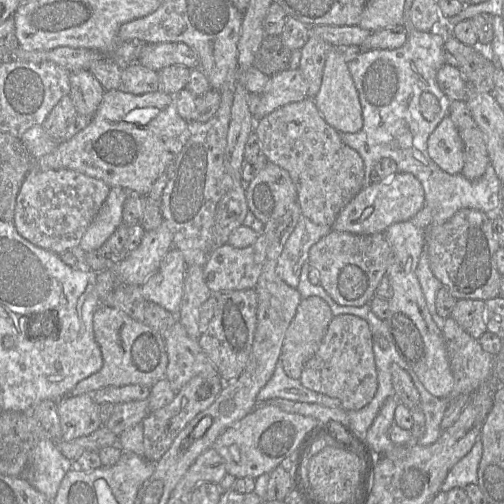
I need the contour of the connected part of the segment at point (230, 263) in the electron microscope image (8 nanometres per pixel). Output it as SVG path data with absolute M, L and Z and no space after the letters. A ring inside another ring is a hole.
M259 233L257 240L246 248L237 248L226 243L214 250L204 265L203 275L209 289L215 292L255 288L266 261L267 237Z

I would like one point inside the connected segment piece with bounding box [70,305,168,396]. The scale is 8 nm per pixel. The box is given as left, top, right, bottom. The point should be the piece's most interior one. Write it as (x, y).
(133, 353)

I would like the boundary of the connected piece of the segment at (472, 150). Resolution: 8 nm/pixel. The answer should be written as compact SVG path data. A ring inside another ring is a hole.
M452 101L449 116L464 144L465 163L461 174L468 180L476 181L484 175L490 164L484 134L473 119L465 101Z

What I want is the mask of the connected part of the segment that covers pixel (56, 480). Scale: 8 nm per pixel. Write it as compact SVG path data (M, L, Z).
M42 438L33 448L24 472L27 481L53 501L65 475L74 467L49 438Z

